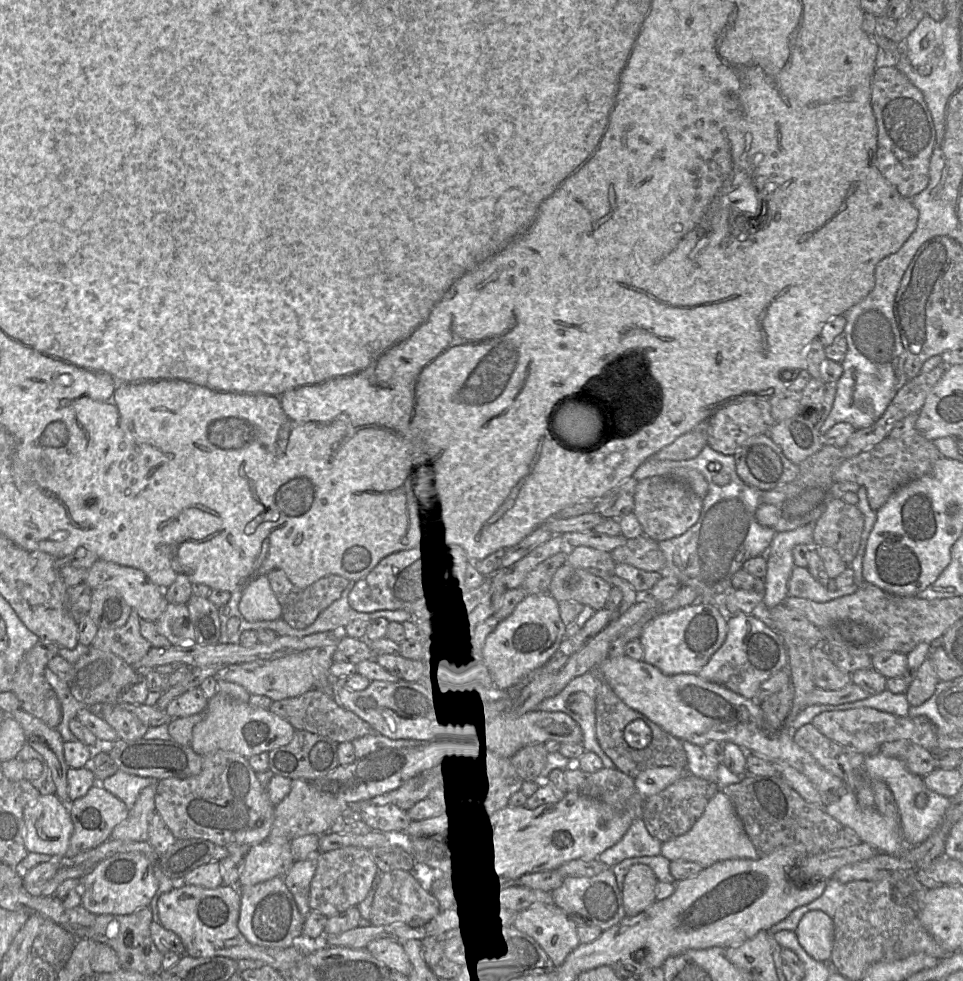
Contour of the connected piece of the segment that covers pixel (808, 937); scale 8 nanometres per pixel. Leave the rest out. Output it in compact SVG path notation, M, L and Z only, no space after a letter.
M824 911L807 912L798 924L796 935L800 945L815 960L830 960L834 942L834 922Z

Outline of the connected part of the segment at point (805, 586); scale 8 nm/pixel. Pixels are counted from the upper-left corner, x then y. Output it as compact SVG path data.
M794 567L788 582L789 596L809 599L815 602L829 602L857 591L858 585L847 586L832 592L818 582L807 568Z

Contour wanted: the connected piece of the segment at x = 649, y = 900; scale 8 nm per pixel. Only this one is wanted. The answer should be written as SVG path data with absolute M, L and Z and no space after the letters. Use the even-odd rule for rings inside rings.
M634 864L627 872L622 889L626 916L635 916L656 901L655 887L658 879L645 864Z

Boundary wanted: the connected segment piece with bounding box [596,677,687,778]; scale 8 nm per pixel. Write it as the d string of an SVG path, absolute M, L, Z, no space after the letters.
M601 677L598 679L596 696L596 737L616 769L632 778L654 767L687 768L687 754L682 740L665 732L646 716L627 706Z

